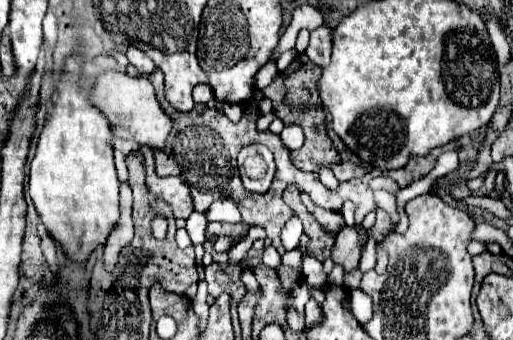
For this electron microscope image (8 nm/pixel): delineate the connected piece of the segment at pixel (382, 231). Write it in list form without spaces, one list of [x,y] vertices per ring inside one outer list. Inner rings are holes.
[[[377,209],[376,211],[376,224],[368,230],[370,236],[374,236],[378,242],[383,240],[388,234],[392,232],[393,223],[392,218],[388,213],[382,209]]]

